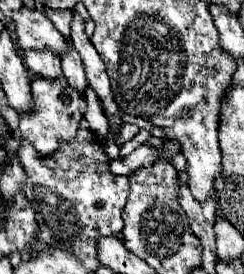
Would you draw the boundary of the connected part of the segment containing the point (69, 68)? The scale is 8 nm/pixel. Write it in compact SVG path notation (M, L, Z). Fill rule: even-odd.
M68 51L66 57L62 57L62 69L64 69L64 77L66 81L80 91L80 95L86 93L88 89L88 83L86 83L86 75L84 75L84 67L82 67L82 61L80 61L80 55L74 51Z

